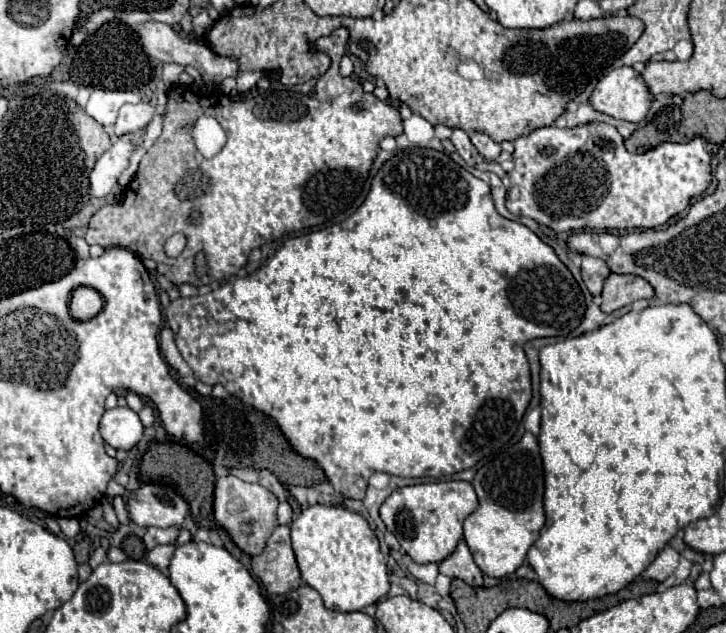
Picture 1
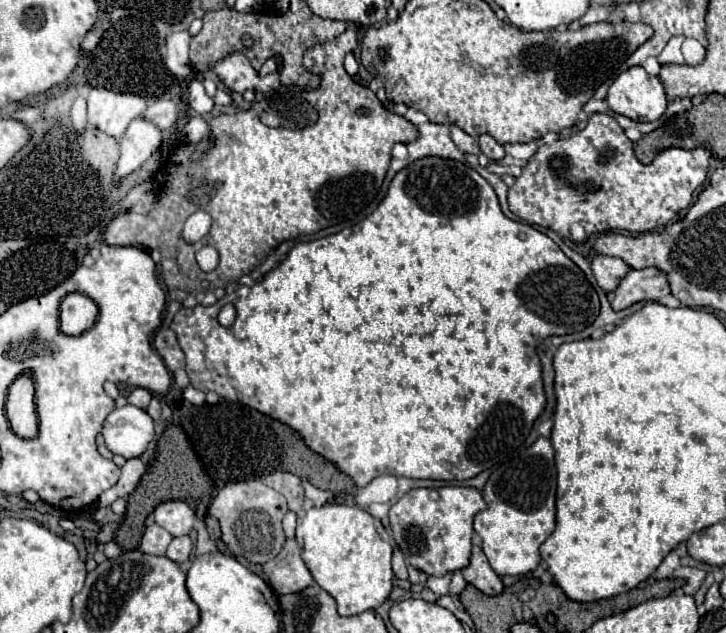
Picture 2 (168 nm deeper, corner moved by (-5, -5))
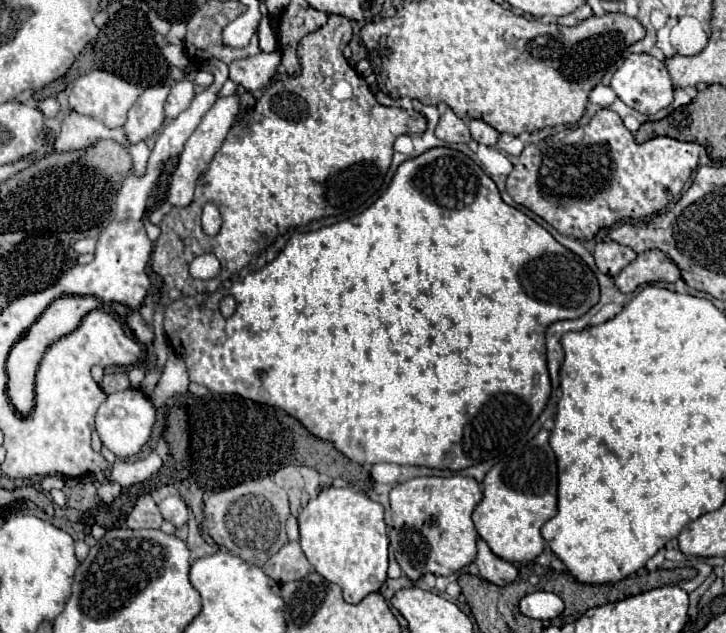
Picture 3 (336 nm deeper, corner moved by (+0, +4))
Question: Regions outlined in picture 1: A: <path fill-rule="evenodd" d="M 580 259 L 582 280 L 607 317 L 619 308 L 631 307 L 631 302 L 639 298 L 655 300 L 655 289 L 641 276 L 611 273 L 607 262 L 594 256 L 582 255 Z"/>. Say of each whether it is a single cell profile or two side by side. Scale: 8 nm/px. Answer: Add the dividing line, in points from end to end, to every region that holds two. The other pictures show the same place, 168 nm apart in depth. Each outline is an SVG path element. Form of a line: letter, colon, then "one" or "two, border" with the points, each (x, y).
A: two, border (612, 273), (604, 281), (598, 298)

